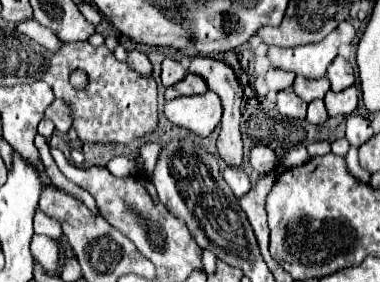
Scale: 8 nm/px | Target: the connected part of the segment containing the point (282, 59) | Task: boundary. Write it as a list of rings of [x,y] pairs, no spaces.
[[[344,21],[320,43],[290,49],[270,47],[268,57],[274,67],[294,71],[296,75],[302,75],[306,79],[320,79],[326,75],[328,65],[338,55],[338,43],[352,43],[354,35],[354,27],[348,21]]]

